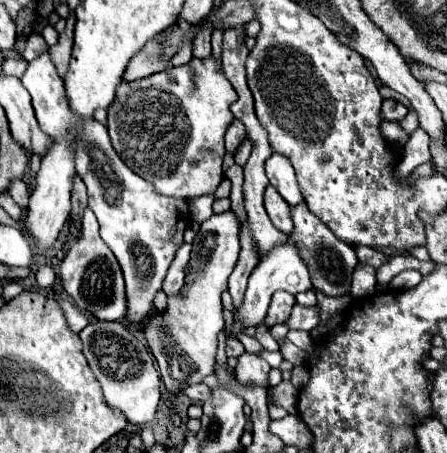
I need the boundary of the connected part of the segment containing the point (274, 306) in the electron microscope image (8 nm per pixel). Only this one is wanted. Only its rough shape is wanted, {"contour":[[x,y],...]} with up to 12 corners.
{"contour":[[277,291],[271,299],[265,323],[272,327],[287,321],[295,297]]}

